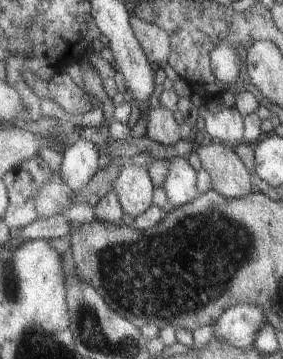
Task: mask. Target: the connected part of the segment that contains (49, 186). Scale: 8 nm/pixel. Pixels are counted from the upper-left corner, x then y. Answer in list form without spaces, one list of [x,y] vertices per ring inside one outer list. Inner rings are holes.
[[[62,181],[45,183],[37,195],[35,195],[35,205],[39,218],[53,217],[61,215],[63,211],[73,205],[73,190]]]

